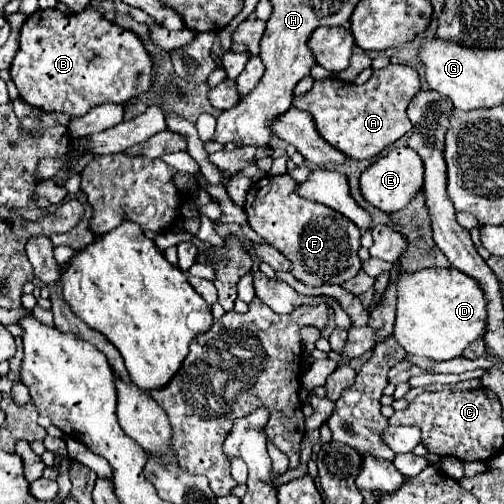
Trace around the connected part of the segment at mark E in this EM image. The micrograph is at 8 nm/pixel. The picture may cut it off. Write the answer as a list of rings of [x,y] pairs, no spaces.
[[[395,147],[381,159],[377,159],[371,167],[367,167],[359,177],[359,189],[361,195],[377,209],[391,213],[397,209],[403,209],[415,193],[419,193],[423,187],[423,161],[411,151],[409,147]]]

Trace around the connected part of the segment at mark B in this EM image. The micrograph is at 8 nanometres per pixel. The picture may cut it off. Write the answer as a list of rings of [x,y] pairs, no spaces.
[[[39,9],[29,15],[21,27],[19,51],[11,63],[11,79],[25,103],[41,111],[61,111],[71,117],[83,117],[97,105],[125,105],[139,93],[147,91],[153,81],[153,61],[137,35],[103,19],[95,9],[85,9],[77,15],[65,15],[57,9]]]

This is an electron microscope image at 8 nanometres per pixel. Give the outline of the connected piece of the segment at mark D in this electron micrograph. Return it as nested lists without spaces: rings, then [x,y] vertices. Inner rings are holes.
[[[423,269],[399,273],[393,337],[411,355],[447,361],[461,357],[463,349],[485,333],[485,297],[475,279],[449,269]]]

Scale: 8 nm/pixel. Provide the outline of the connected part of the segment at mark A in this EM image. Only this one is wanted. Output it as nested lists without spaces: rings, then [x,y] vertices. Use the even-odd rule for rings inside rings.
[[[387,65],[383,69],[373,69],[371,79],[363,85],[333,77],[319,79],[313,83],[309,93],[293,99],[293,107],[313,115],[317,133],[331,147],[349,159],[371,159],[411,131],[413,125],[407,117],[407,105],[411,103],[413,95],[419,93],[419,85],[421,81],[415,69],[405,65]]]

